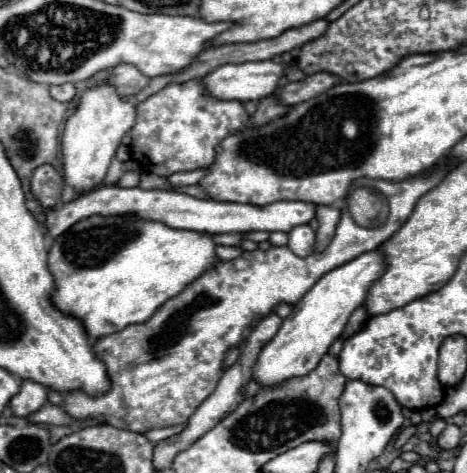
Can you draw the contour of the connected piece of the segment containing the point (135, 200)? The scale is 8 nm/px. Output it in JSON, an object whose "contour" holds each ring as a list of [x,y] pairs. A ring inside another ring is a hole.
{"contour":[[[100,186],[96,190],[86,192],[84,196],[64,204],[60,210],[50,210],[46,226],[50,236],[56,238],[62,230],[68,230],[74,222],[88,218],[90,214],[138,214],[140,218],[150,218],[158,222],[166,222],[170,228],[182,230],[198,230],[208,234],[222,232],[254,232],[254,230],[282,230],[290,232],[294,226],[308,224],[314,214],[314,204],[308,202],[274,202],[264,208],[252,204],[234,204],[234,202],[216,202],[216,200],[200,200],[194,196],[166,192],[166,190],[142,190],[142,188],[122,188],[122,186]]]}

